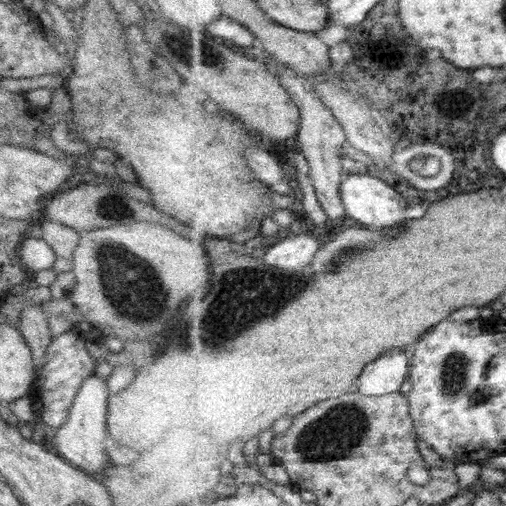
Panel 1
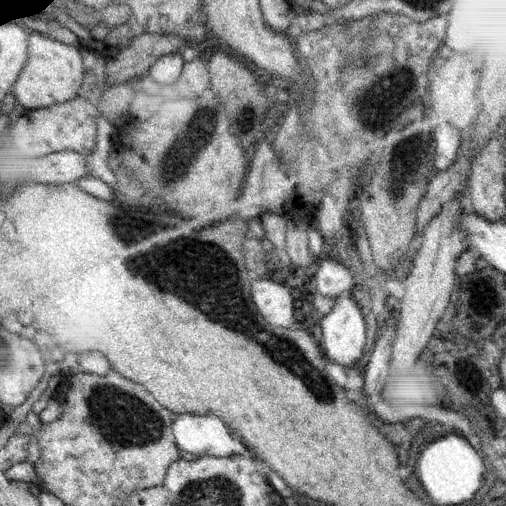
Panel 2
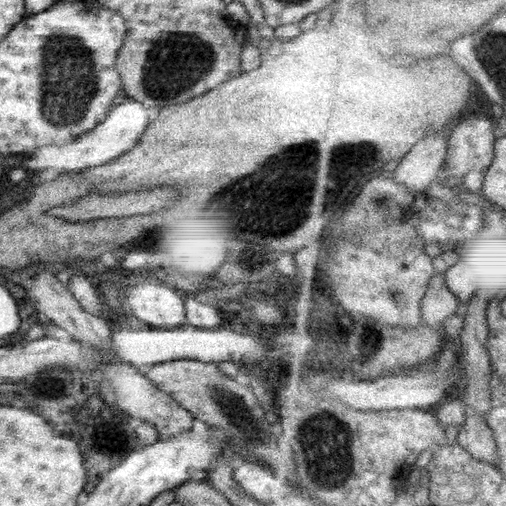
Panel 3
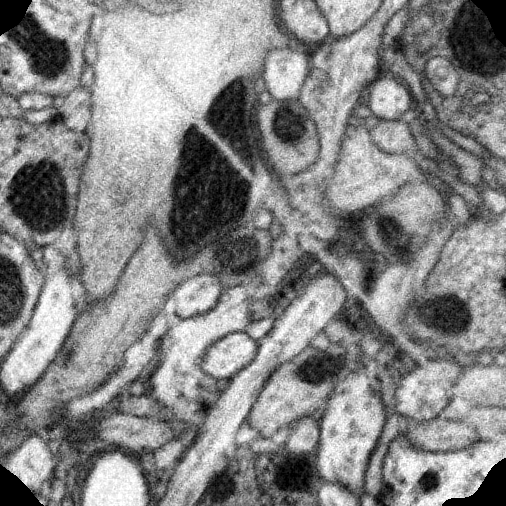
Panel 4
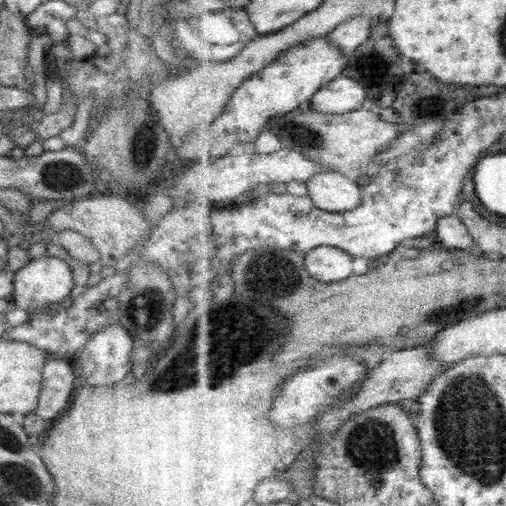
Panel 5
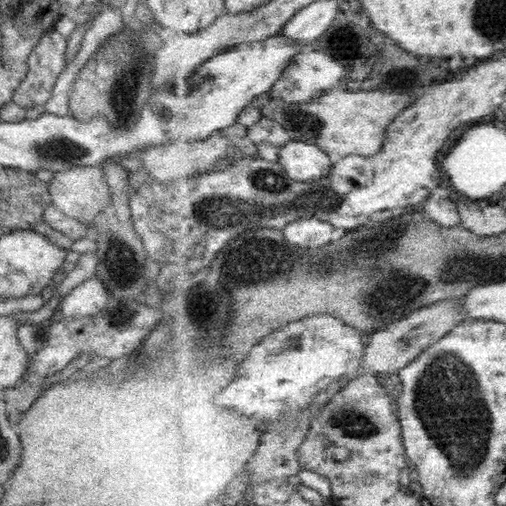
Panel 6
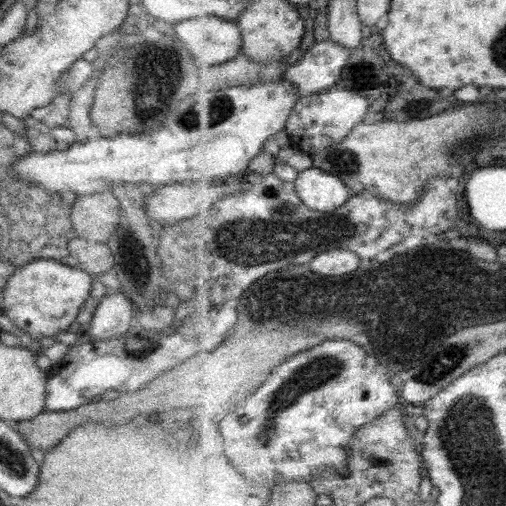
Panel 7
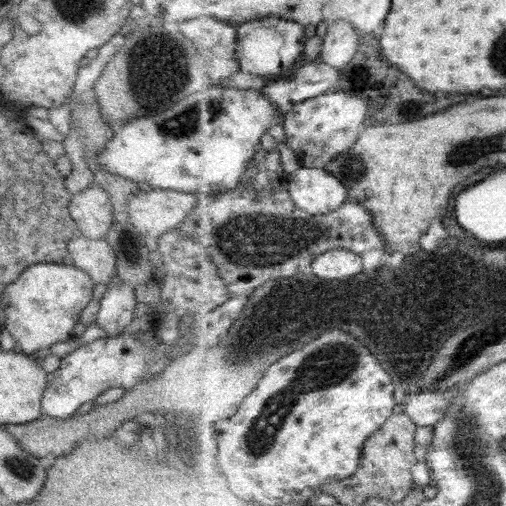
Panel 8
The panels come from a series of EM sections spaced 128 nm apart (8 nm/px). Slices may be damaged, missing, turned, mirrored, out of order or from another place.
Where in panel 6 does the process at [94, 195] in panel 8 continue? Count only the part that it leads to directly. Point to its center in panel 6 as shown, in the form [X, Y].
[82, 193]

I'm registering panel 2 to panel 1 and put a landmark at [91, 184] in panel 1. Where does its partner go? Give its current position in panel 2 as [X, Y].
[251, 85]

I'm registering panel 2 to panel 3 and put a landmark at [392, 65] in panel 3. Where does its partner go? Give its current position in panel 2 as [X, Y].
[14, 241]

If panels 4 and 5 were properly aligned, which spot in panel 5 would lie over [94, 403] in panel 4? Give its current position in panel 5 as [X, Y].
[471, 253]

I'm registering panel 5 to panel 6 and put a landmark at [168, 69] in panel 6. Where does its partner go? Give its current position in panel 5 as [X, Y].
[191, 97]

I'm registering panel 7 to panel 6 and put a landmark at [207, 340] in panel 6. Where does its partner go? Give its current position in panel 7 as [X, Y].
[229, 368]

